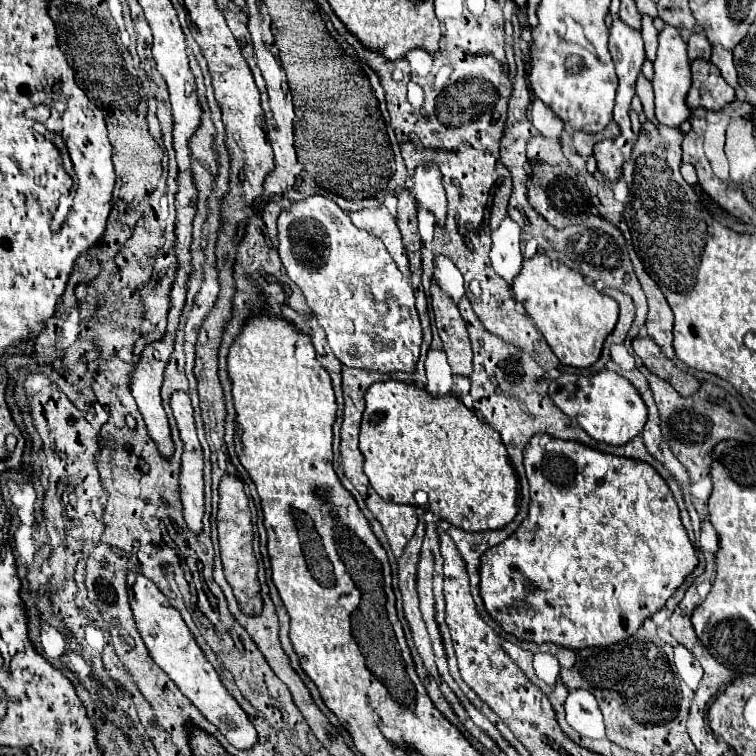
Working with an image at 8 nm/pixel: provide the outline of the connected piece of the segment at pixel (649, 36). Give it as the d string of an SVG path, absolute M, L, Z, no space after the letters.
M642 14L642 38L644 38L644 44L646 44L646 58L650 62L654 62L656 58L656 48L658 48L658 32L652 24L652 18Z

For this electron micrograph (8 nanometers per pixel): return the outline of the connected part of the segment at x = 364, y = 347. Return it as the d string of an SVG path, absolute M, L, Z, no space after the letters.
M310 196L302 202L292 202L290 210L284 210L278 218L278 252L280 260L292 282L304 292L310 310L314 312L318 324L326 332L326 340L334 352L334 356L350 368L360 368L368 372L414 372L422 328L418 320L418 312L414 306L414 292L410 282L404 280L402 272L394 264L386 246L382 246L380 238L356 228L348 214L344 214L338 204L326 196Z

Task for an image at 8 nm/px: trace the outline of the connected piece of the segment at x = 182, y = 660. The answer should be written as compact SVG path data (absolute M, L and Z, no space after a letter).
M136 572L128 574L128 590L134 594L134 596L130 596L130 606L134 612L138 632L142 636L152 660L168 674L168 678L180 688L180 692L184 692L186 698L198 710L202 710L204 718L208 722L212 722L234 748L250 750L258 742L256 728L250 724L248 714L240 708L240 704L234 700L234 696L220 682L212 664L204 658L202 648L196 644L186 622L182 620L180 612L174 610L170 606L170 602L166 600L166 596L156 588L156 584L150 582L142 574L136 574Z

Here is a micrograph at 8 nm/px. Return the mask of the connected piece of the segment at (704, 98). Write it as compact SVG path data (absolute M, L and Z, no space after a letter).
M694 60L692 62L692 90L688 92L688 104L692 108L708 108L708 110L722 110L724 106L728 106L730 102L734 102L734 88L728 86L728 82L720 76L718 68L708 62L708 60Z

